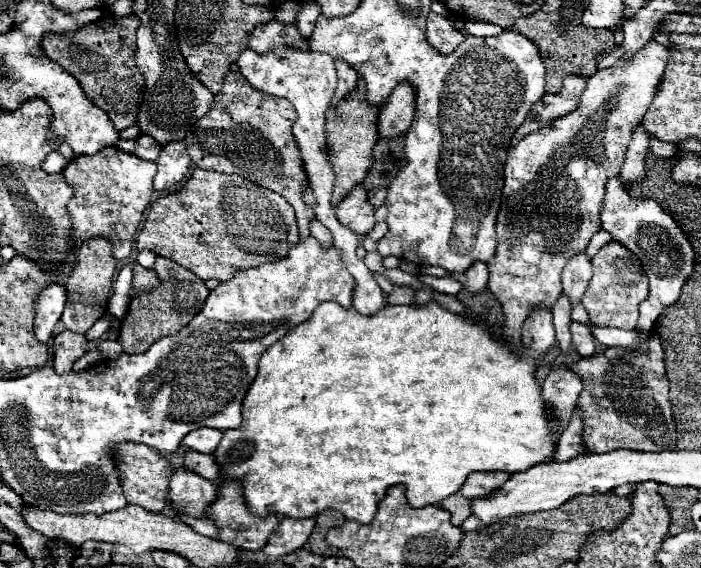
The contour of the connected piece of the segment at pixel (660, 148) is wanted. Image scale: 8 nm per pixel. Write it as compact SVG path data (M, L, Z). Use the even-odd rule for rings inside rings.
M652 138L650 140L650 152L654 152L654 154L658 154L658 156L672 156L672 154L676 154L676 150L678 150L678 146L676 144L668 144L668 142L662 142L662 140L658 140L658 138Z

